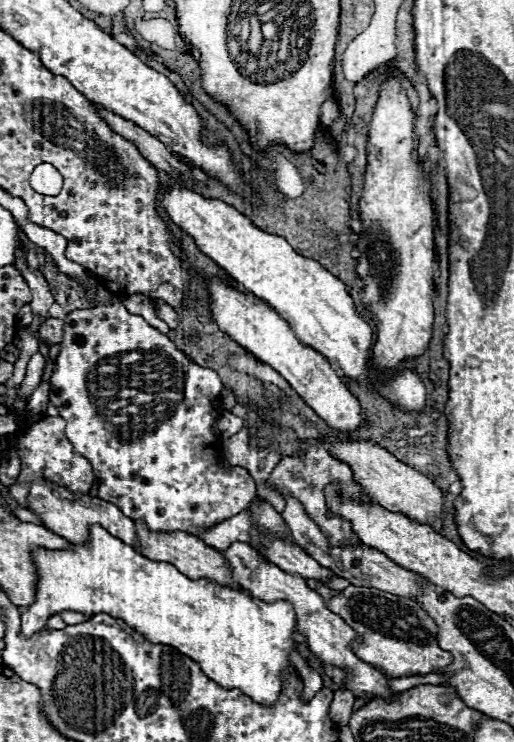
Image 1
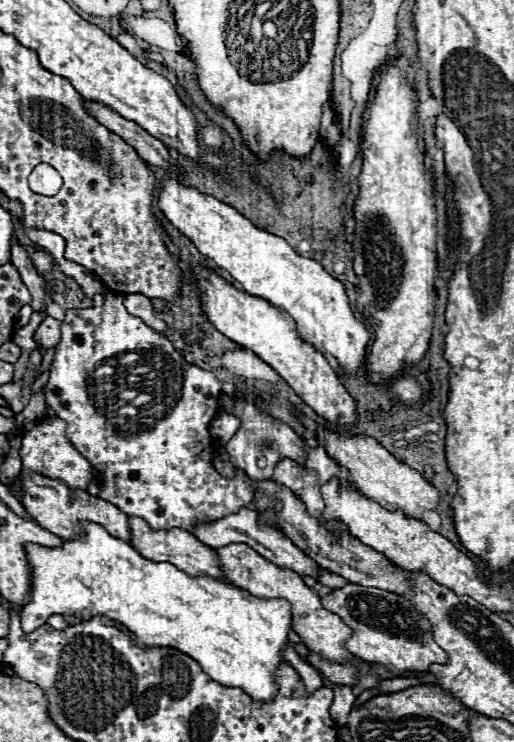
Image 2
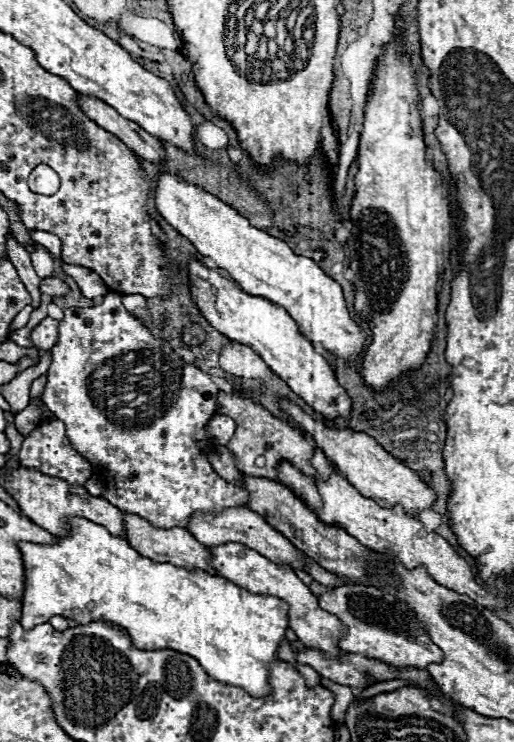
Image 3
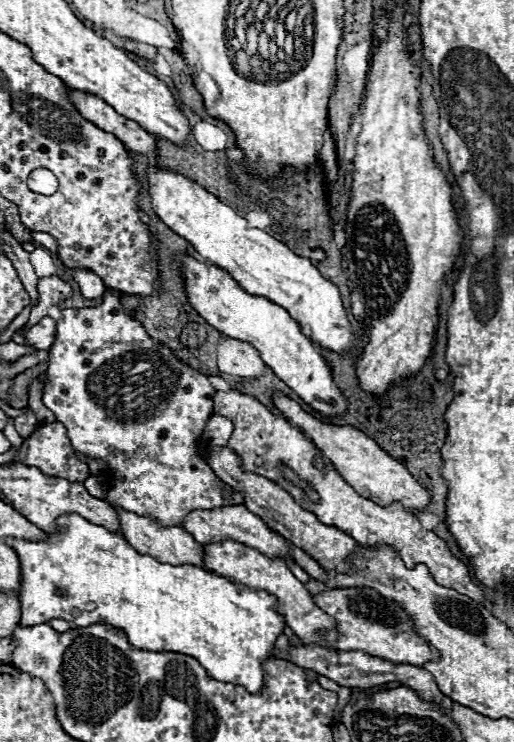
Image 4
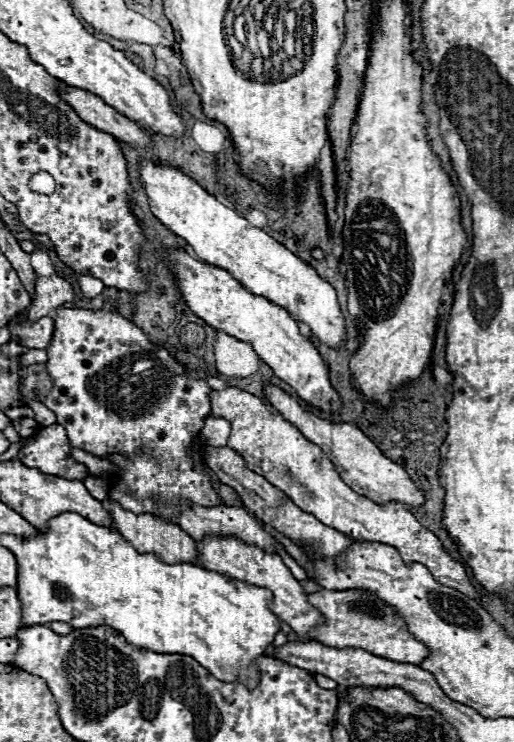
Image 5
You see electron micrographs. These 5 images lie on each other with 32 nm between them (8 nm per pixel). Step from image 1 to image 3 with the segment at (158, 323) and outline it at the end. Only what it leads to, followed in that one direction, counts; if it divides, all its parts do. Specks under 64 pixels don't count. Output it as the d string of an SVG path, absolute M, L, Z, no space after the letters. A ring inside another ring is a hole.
M128 294L122 298L122 304L126 306L126 310L134 316L140 316L144 320L148 320L148 308L146 308L146 298L138 296L138 294Z

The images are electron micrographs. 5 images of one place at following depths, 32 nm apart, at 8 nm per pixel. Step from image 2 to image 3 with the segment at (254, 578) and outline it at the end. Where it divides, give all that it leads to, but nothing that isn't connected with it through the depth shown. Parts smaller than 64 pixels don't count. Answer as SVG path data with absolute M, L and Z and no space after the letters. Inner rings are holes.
M226 542L220 546L210 546L208 548L212 558L210 558L210 566L216 568L216 572L224 578L228 578L230 582L248 588L250 592L256 594L270 594L270 596L278 596L280 600L286 600L288 604L288 626L296 632L296 636L310 648L320 648L332 656L340 656L342 650L338 648L338 640L344 636L342 624L336 616L324 612L318 606L316 596L308 590L308 586L292 572L292 568L284 566L284 564L276 564L270 562L268 558L264 558L262 554L258 554L256 550L238 544L238 542Z

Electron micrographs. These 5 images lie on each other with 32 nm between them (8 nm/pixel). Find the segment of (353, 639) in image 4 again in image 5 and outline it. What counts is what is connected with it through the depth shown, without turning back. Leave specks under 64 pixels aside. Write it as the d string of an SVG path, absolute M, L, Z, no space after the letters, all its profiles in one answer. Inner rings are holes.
M320 590L308 594L308 602L322 612L326 618L324 624L314 626L308 636L336 648L362 648L374 656L382 656L394 662L404 664L420 664L428 656L428 648L412 638L404 626L404 620L396 614L396 610L380 600L374 594L364 590Z

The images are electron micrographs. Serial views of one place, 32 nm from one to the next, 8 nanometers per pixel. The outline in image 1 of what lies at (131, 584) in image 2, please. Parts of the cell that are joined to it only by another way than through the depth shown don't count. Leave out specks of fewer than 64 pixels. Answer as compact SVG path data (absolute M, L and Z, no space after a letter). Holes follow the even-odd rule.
M98 524L90 526L90 536L84 544L70 544L70 548L58 552L46 552L46 548L38 548L38 552L34 552L34 564L38 564L36 598L34 604L22 612L22 632L26 636L42 630L52 614L82 612L86 616L96 616L104 612L112 618L124 620L146 642L172 646L190 656L200 664L204 674L222 688L238 688L254 702L266 706L278 700L282 690L282 670L292 668L288 652L296 650L296 642L292 640L296 616L290 602L264 602L250 596L246 590L220 586L204 578L192 580L168 562L152 562L144 558L138 550L114 538Z

